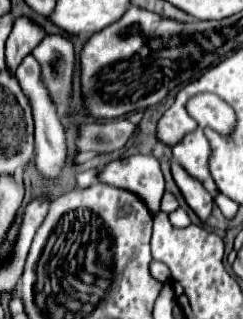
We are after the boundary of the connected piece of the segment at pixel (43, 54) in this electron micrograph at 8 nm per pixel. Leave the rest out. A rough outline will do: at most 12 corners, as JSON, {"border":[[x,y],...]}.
{"border":[[45,36],[31,54],[53,102],[69,110],[73,44]]}

